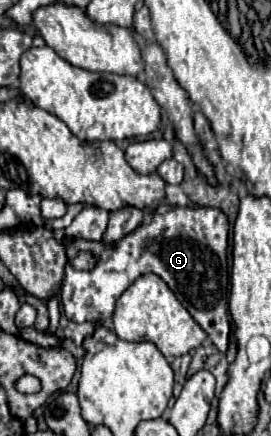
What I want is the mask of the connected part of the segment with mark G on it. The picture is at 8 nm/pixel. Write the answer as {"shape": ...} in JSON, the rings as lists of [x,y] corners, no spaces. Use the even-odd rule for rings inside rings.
{"shape":[[[172,208],[164,214],[154,214],[150,224],[142,224],[136,232],[122,238],[116,246],[106,248],[102,242],[72,240],[68,246],[68,260],[72,260],[80,248],[104,248],[104,256],[92,270],[76,270],[66,264],[66,276],[62,282],[64,312],[74,322],[106,322],[112,318],[116,300],[120,294],[142,274],[158,274],[190,316],[212,338],[220,352],[230,344],[230,320],[228,320],[228,218],[216,208]]]}

